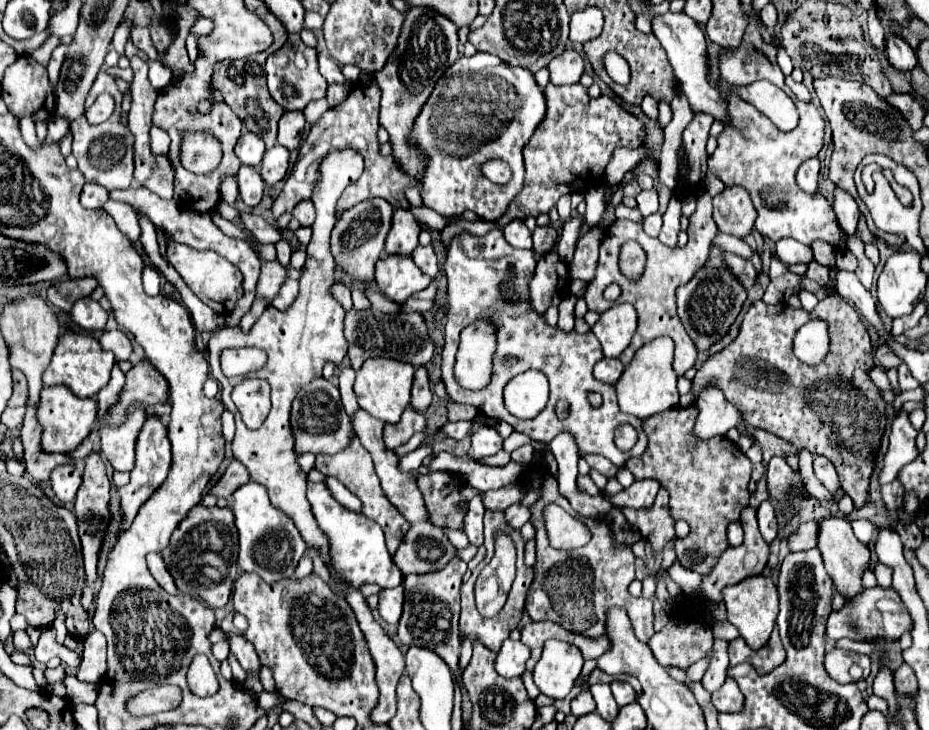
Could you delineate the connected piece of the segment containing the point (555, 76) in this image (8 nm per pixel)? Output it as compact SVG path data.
M568 48L548 64L548 70L552 84L576 84L584 72L584 58L576 50Z

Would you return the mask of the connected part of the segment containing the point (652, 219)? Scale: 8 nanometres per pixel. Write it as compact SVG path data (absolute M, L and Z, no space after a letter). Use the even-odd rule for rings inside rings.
M652 214L648 218L644 218L644 230L646 234L650 236L658 236L660 234L660 228L662 228L662 214Z

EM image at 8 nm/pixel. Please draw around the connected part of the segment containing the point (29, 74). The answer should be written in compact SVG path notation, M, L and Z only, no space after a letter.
M20 56L6 68L2 98L8 110L18 118L32 116L38 108L44 108L44 104L52 112L54 90L50 88L46 66L36 62L32 56Z

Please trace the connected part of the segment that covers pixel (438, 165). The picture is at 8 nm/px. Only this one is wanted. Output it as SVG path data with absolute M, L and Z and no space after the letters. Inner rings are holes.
M486 52L458 58L438 80L414 124L412 138L428 154L426 176L420 186L424 204L444 216L466 210L482 220L504 216L524 186L522 150L544 120L544 110L544 92L528 70L512 68ZM492 158L510 164L514 172L510 184L500 186L484 178L480 166Z

